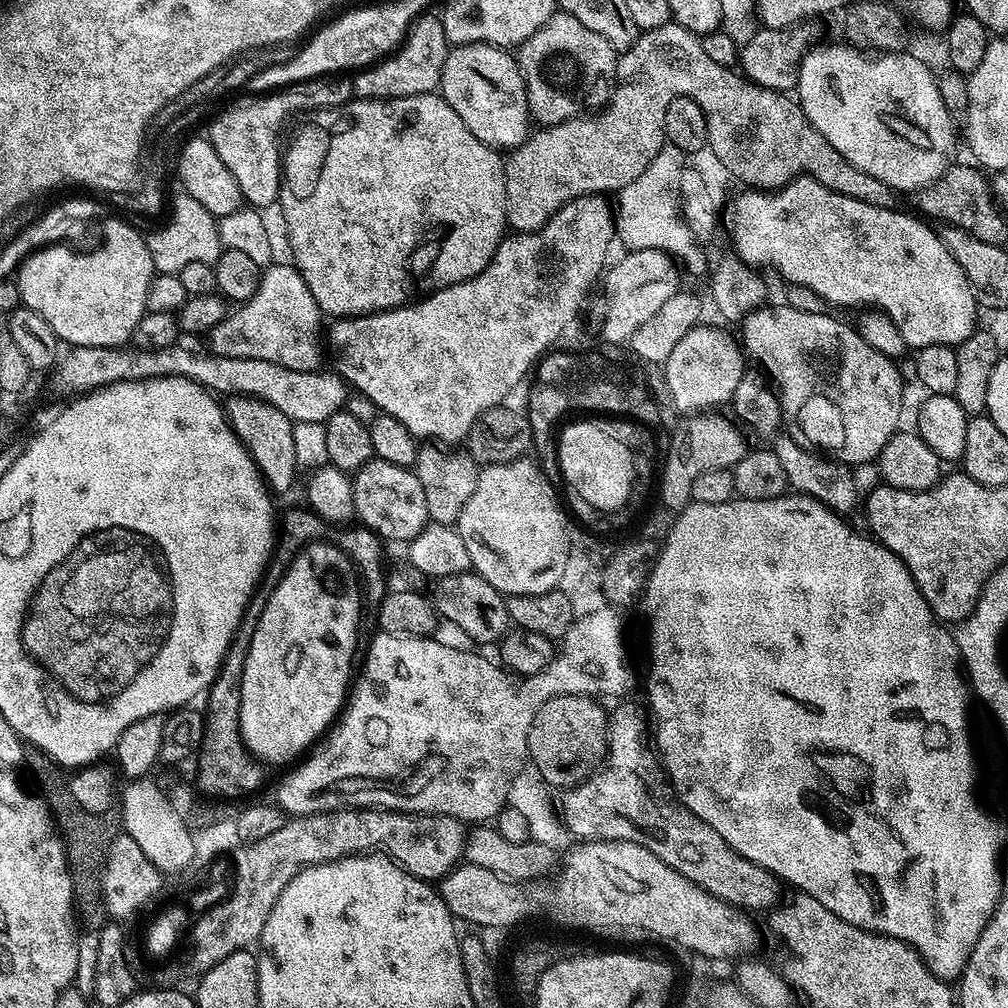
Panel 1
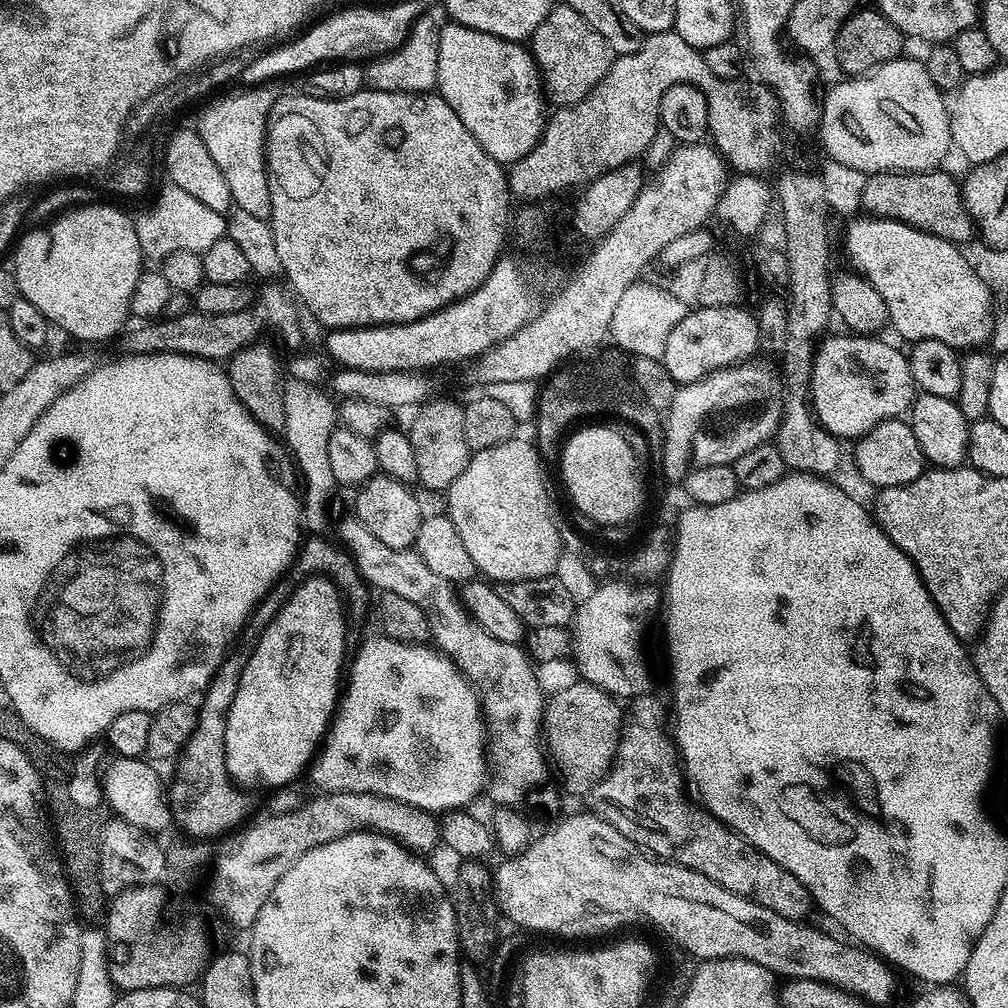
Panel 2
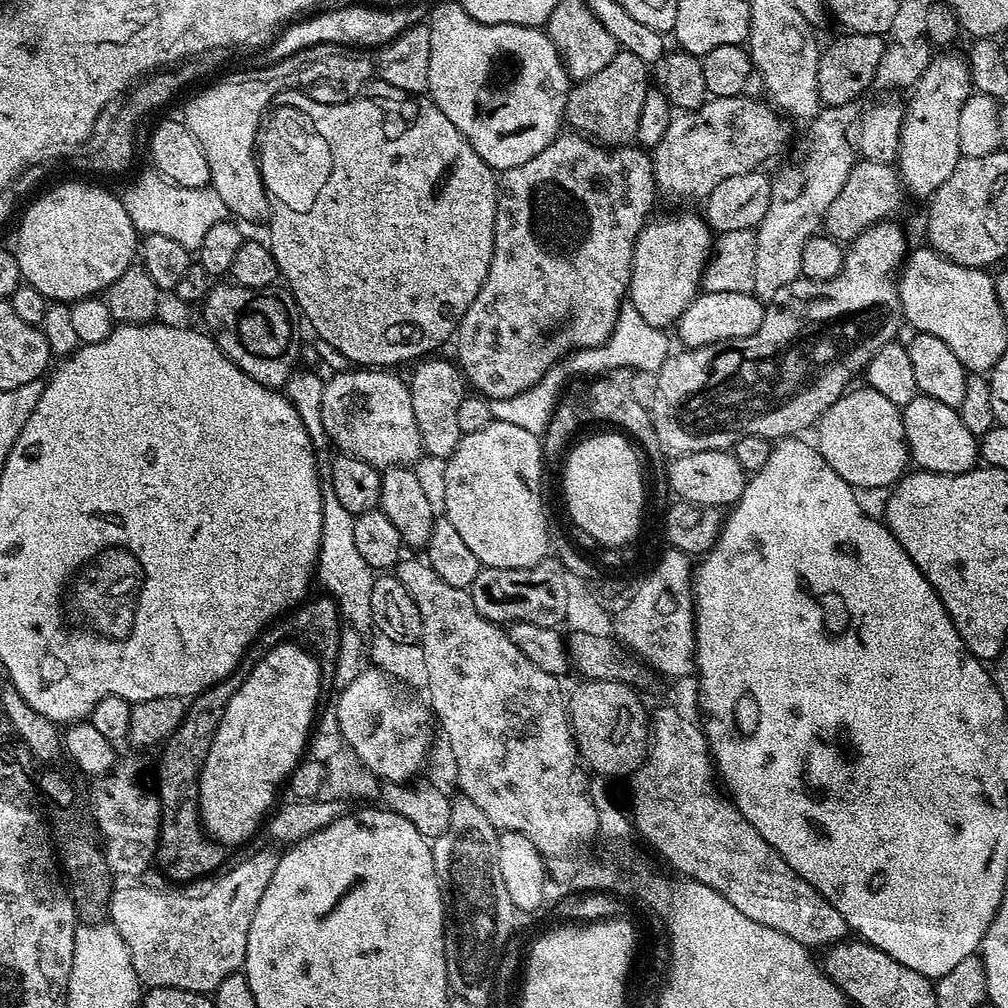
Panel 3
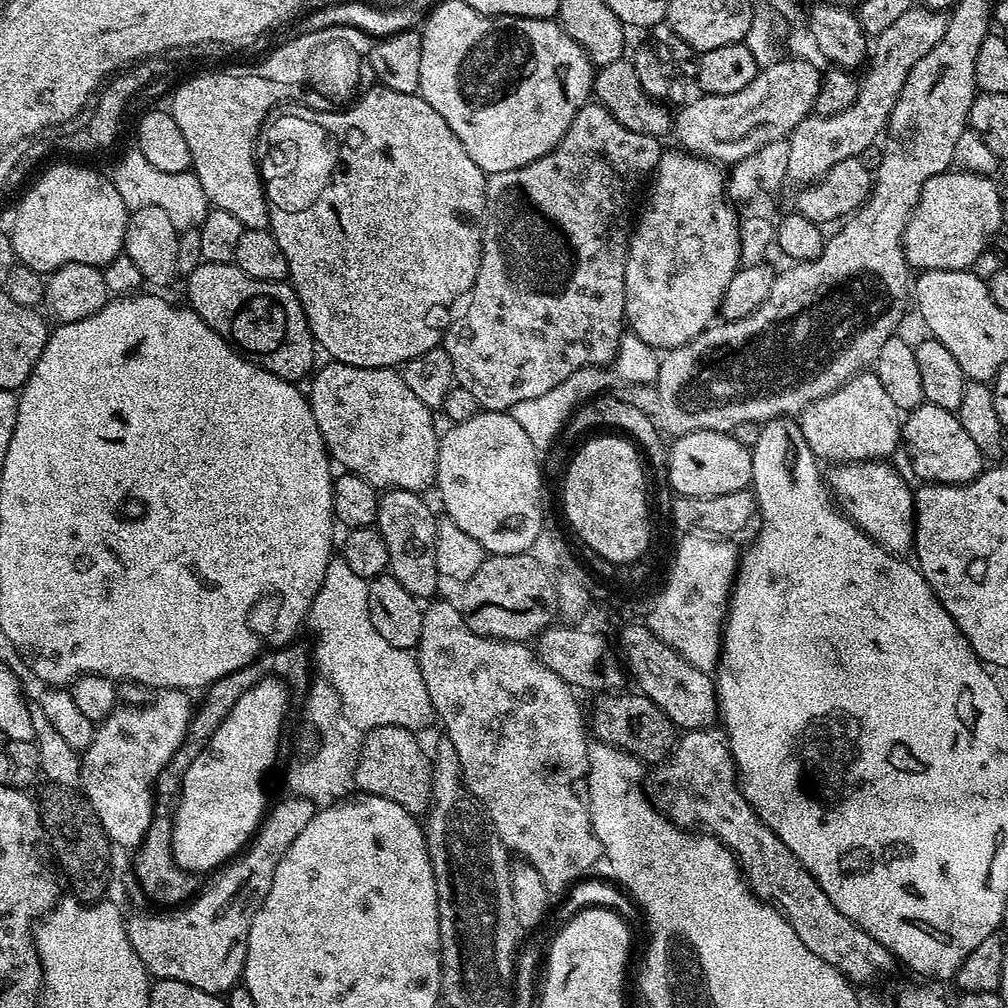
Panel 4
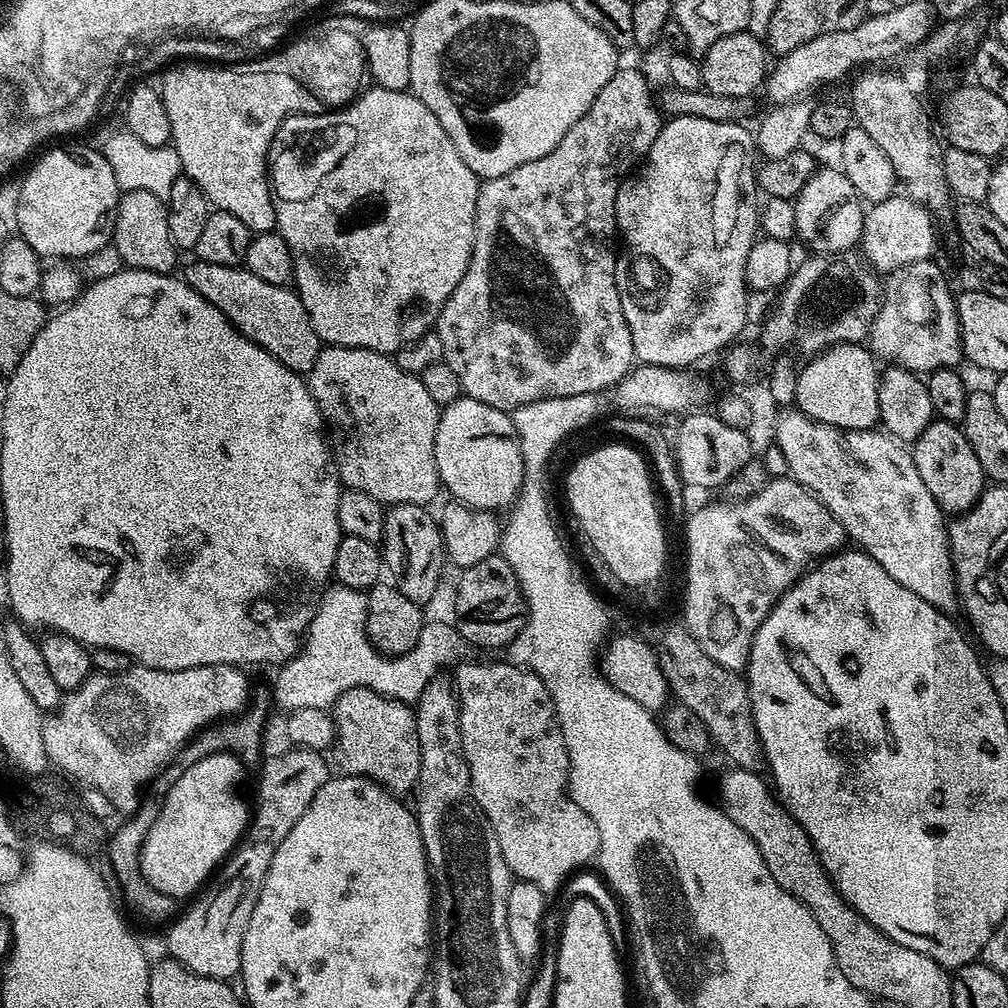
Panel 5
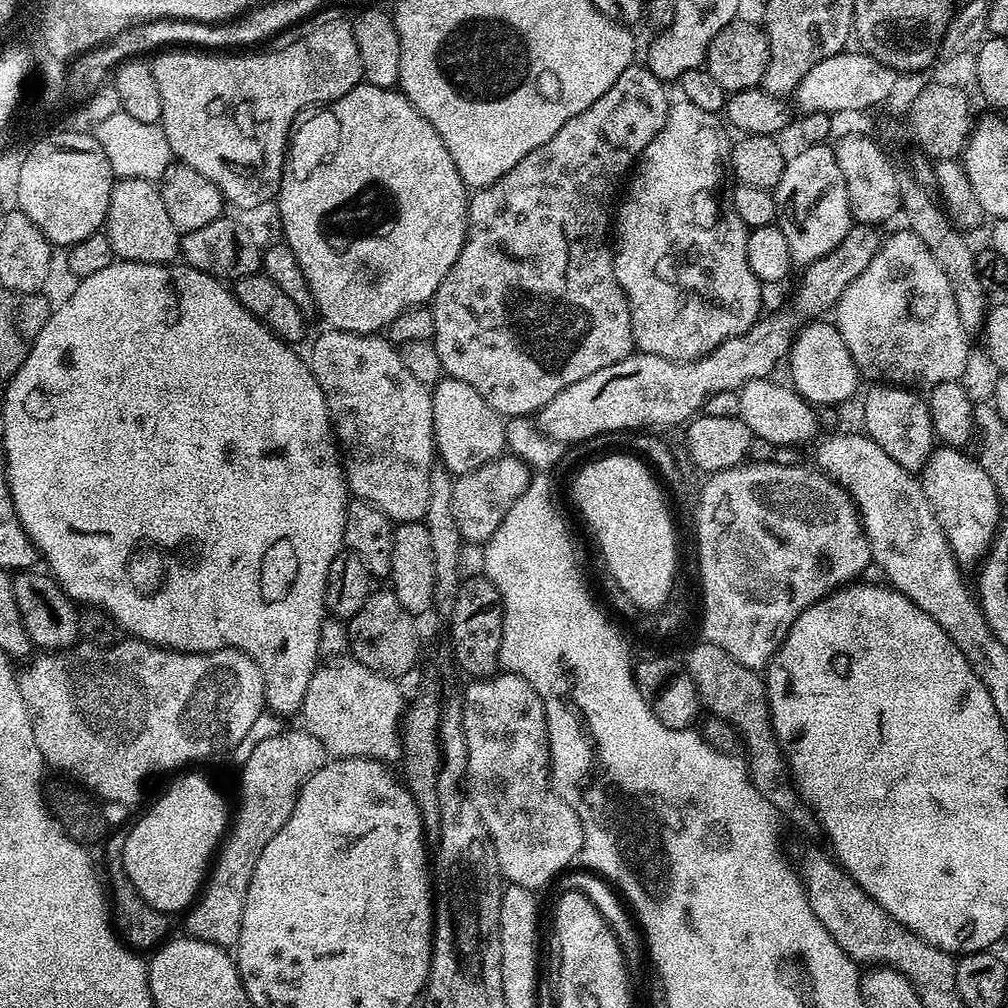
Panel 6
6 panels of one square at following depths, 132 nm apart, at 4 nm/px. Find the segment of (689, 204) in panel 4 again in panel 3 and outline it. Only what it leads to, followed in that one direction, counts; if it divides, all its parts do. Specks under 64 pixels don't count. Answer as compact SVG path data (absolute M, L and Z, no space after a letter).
M676 212L656 219L649 219L636 239L627 299L650 326L668 330L701 291L704 268L713 252L714 233L703 215L697 213Z

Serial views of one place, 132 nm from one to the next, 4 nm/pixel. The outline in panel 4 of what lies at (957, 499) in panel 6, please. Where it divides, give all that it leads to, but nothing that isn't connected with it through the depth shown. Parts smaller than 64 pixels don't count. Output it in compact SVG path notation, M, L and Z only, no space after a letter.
M927 402L903 417L902 448L908 451L908 460L916 471L917 481L930 484L969 484L986 464L985 456L978 446L974 446L956 413Z

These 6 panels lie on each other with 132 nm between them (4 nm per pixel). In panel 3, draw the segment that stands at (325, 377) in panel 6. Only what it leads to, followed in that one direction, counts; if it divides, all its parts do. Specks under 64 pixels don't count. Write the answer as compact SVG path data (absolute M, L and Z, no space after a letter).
M357 367L352 372L336 372L324 381L322 390L322 422L324 435L340 447L346 456L362 458L370 466L378 469L398 468L415 465L415 460L422 456L418 422L414 422L414 406L410 402L410 390L403 379L399 380L392 370L373 370Z

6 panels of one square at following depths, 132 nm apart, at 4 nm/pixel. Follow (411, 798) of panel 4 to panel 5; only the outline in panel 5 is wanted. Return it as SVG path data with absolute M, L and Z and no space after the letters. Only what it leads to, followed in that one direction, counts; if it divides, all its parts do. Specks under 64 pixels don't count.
M355 688L336 699L330 715L336 727L334 744L340 747L340 760L347 775L364 776L393 794L411 793L415 789L420 751L416 714L409 705L369 688Z

